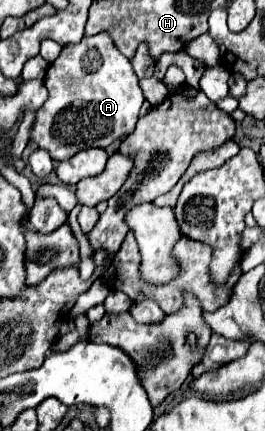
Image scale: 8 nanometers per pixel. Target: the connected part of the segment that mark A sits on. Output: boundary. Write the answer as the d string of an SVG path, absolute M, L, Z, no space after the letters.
M108 33L84 37L80 43L62 47L60 57L46 71L48 99L36 113L32 141L46 149L54 161L66 161L90 147L108 147L132 133L144 103L132 63L116 49Z

